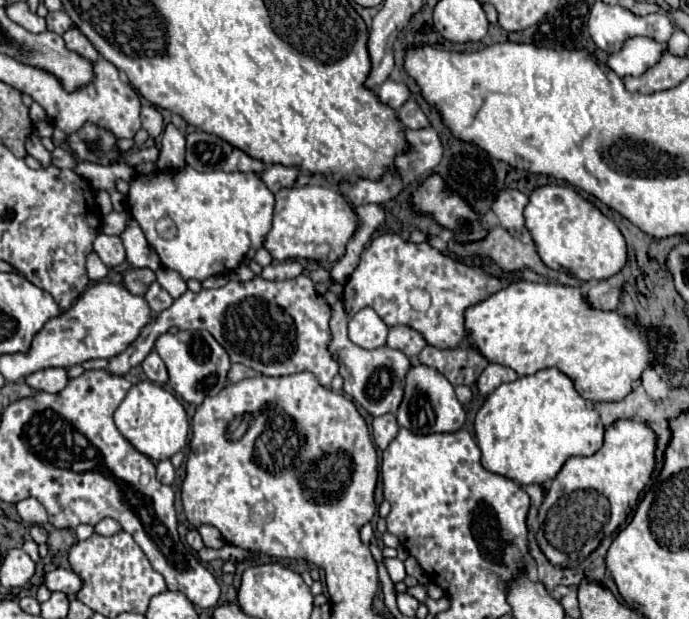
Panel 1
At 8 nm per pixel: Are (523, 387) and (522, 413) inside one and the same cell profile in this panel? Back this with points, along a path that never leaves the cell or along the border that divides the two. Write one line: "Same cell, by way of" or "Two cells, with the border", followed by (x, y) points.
Same cell, by way of (531, 401)

